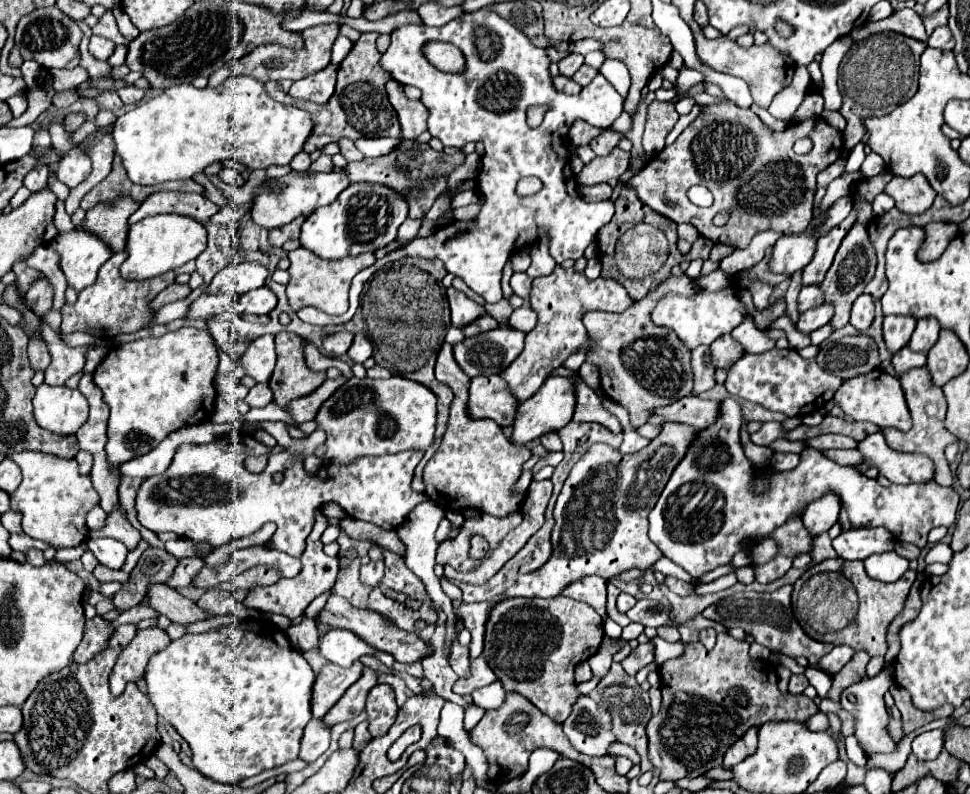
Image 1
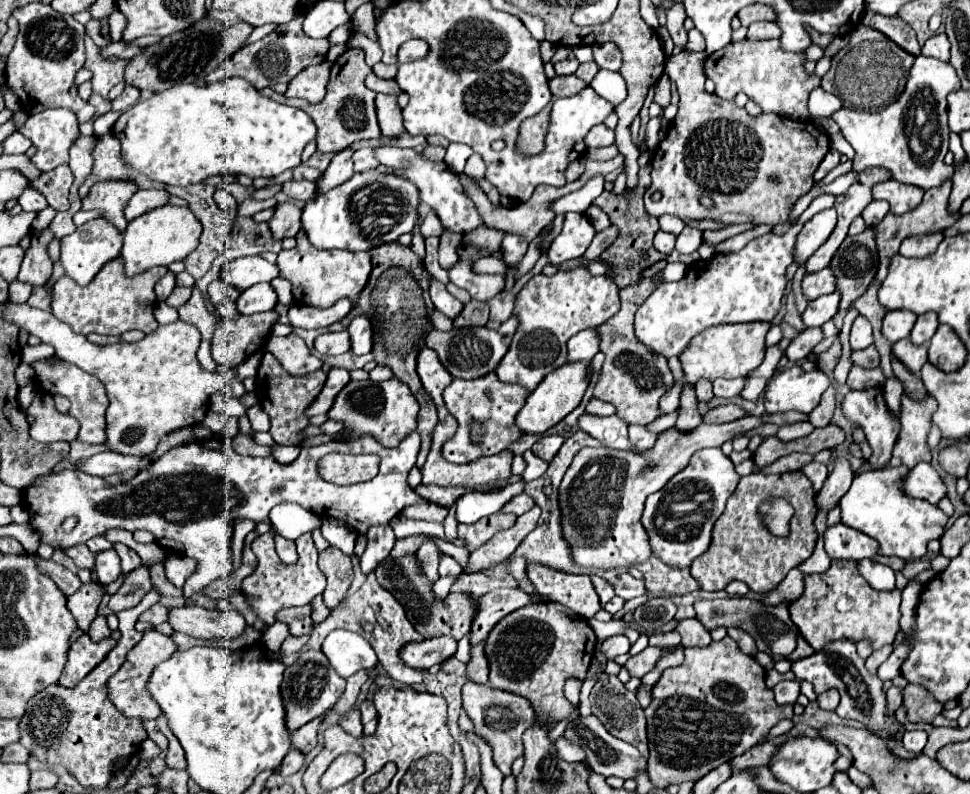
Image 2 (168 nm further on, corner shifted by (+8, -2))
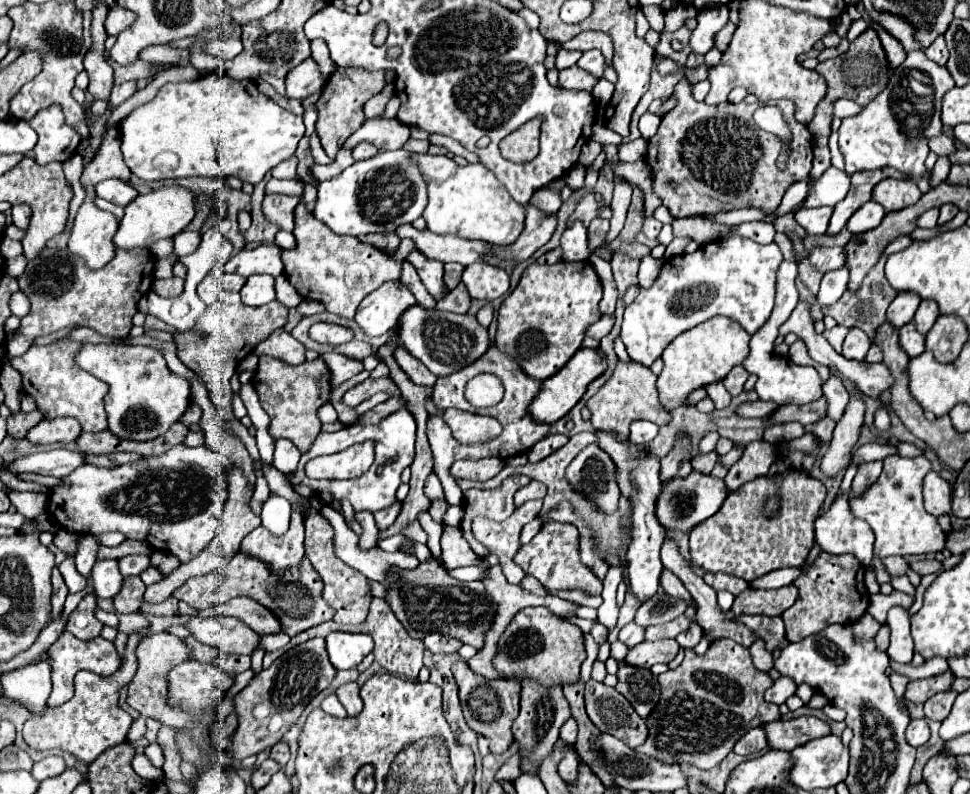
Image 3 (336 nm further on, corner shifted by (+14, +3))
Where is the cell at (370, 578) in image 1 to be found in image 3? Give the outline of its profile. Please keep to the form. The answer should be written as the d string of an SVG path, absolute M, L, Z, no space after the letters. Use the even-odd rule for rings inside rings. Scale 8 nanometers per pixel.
M398 502L392 504L392 506L386 508L386 510L378 510L378 512L374 512L374 520L376 520L378 530L382 532L382 530L386 530L388 526L392 526L398 514L400 514L400 504L398 504Z

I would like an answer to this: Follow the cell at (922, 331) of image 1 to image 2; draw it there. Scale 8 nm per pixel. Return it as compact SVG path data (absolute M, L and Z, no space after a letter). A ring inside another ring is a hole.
M928 311L928 313L922 313L918 315L918 321L910 333L910 339L916 343L916 345L922 345L922 343L928 343L932 339L932 335L936 333L938 329L938 317L936 313Z

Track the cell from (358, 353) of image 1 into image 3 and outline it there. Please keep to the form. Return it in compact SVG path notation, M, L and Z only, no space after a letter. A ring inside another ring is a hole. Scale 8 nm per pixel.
M392 280L360 302L354 320L366 336L382 336L412 304L416 304L412 292L400 280Z

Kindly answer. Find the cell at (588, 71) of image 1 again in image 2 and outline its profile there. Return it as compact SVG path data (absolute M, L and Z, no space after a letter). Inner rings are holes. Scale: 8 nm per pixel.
M590 61L590 63L582 63L582 65L578 67L578 71L576 71L576 77L584 79L586 83L590 83L598 71L600 71L600 67L596 65L596 61Z

